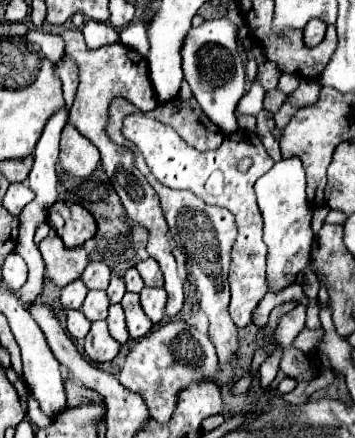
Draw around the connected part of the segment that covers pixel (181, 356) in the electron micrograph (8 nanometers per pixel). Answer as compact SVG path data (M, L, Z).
M174 320L162 326L160 330L140 338L136 346L132 346L118 380L128 390L144 398L148 412L154 420L168 422L172 418L176 394L180 392L180 388L184 388L190 380L212 378L216 370L218 370L218 358L208 334L192 328L182 320Z

